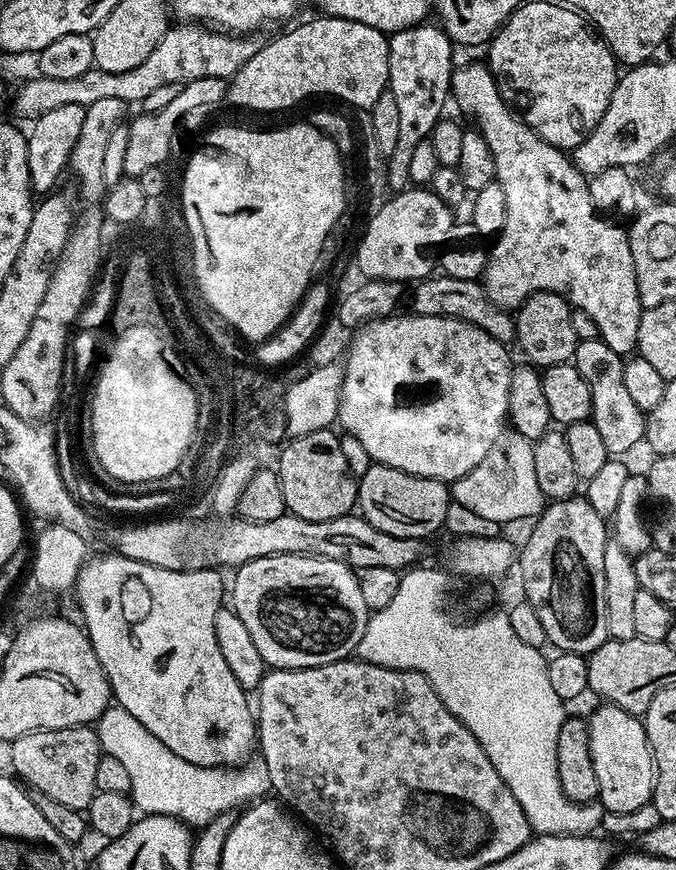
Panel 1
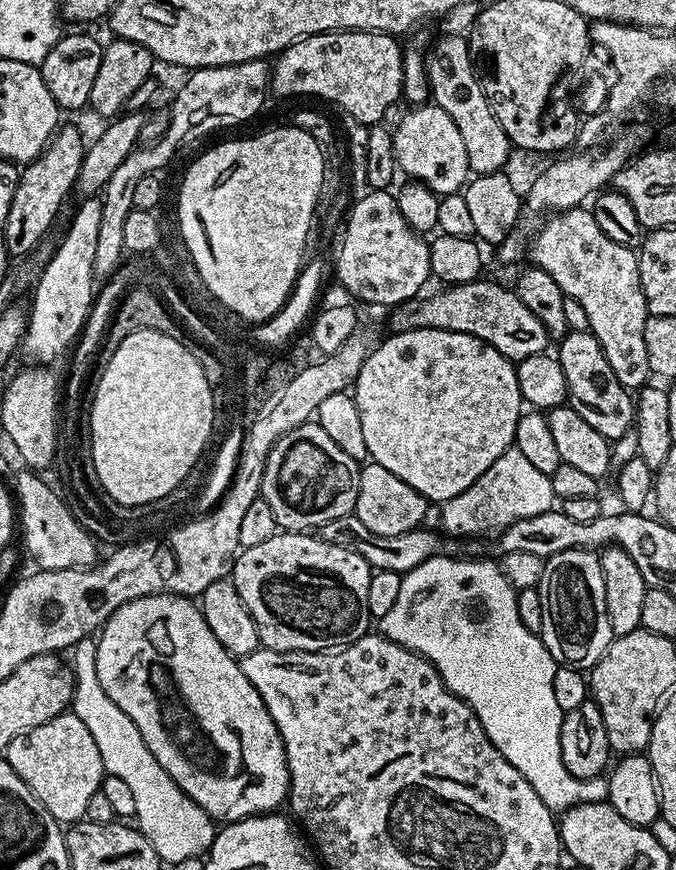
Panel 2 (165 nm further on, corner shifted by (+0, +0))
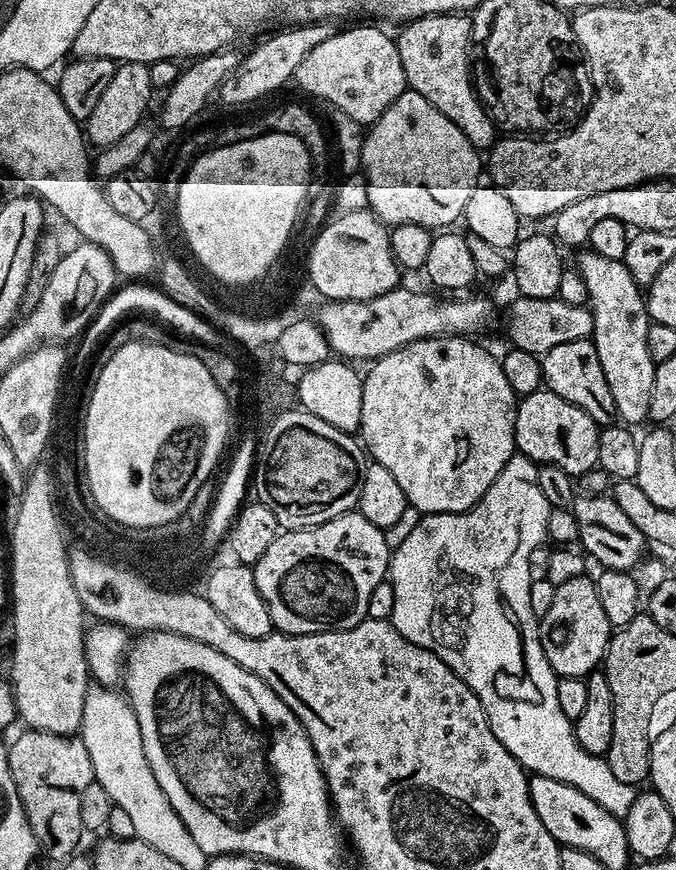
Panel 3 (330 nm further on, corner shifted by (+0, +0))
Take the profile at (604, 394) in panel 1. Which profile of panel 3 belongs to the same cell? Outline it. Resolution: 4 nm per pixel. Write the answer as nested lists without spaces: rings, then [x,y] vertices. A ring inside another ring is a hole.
[[[591,339],[562,342],[562,346],[554,346],[554,350],[544,353],[540,365],[547,391],[558,394],[558,398],[566,398],[566,402],[578,406],[578,410],[586,410],[597,426],[617,423],[614,393],[606,383],[602,362],[598,362],[598,350]]]

